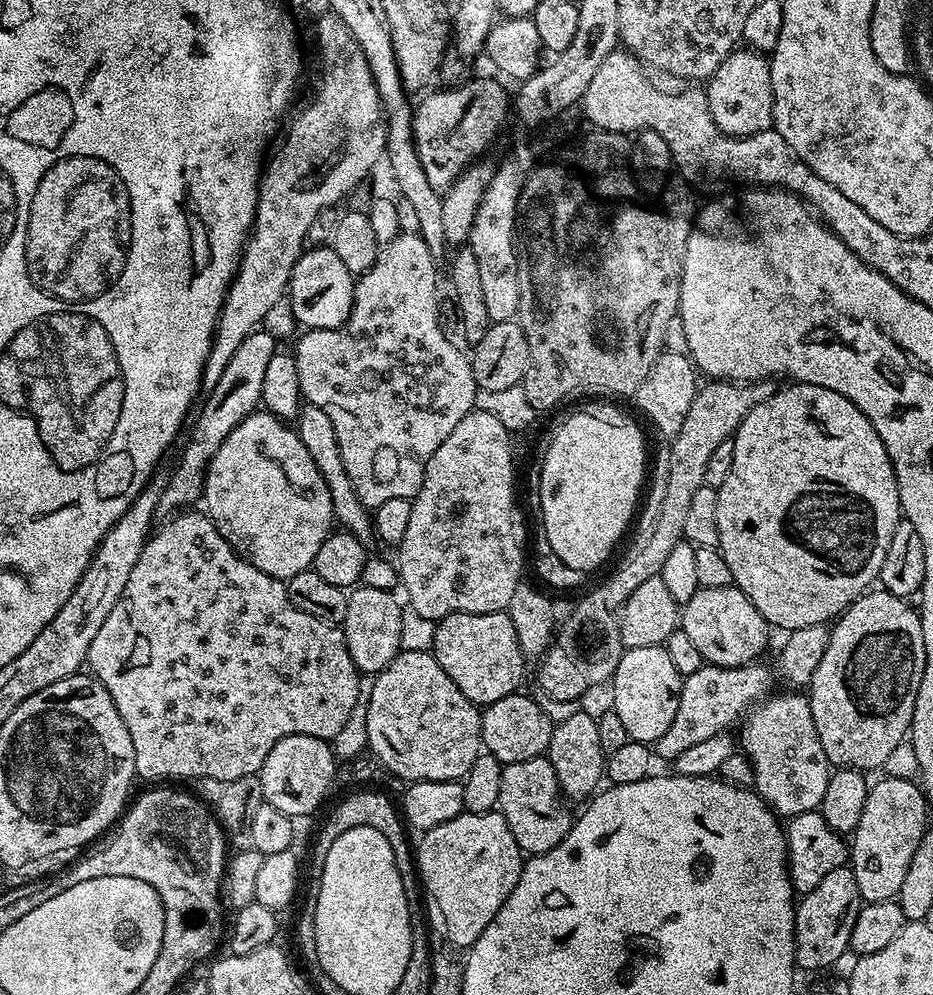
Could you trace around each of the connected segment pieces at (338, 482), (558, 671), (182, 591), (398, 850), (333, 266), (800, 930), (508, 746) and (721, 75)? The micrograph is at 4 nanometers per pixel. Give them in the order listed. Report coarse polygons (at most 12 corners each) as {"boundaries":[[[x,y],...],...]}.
{"boundaries":[[[305,403],[294,420],[330,490],[332,515],[359,540],[374,536],[338,450],[330,417]],[[712,380],[671,437],[656,521],[563,617],[536,680],[550,700],[607,685],[620,615],[684,539],[715,448],[778,391]],[[207,514],[86,661],[136,775],[257,775],[358,702],[343,627]],[[352,790],[314,836],[313,873],[334,838],[374,826],[390,842],[405,885],[418,869],[401,813],[388,796]],[[331,246],[300,253],[286,299],[304,330],[350,318],[356,280]],[[851,867],[796,906],[796,963],[831,969],[862,901]],[[517,690],[480,713],[497,765],[543,756],[554,721]],[[731,52],[706,81],[725,136],[772,127],[769,57]]]}

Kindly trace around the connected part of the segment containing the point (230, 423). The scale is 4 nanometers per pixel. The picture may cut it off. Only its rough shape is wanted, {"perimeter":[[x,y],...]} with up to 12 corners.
{"perimeter":[[242,338],[207,389],[157,513],[201,499],[230,430],[261,407],[278,340]]}

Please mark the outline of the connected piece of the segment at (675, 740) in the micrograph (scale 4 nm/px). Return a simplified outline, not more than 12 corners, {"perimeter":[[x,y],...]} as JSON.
{"perimeter":[[753,662],[683,677],[654,752],[668,762],[751,704],[755,791],[815,812],[830,765],[807,695]]}

